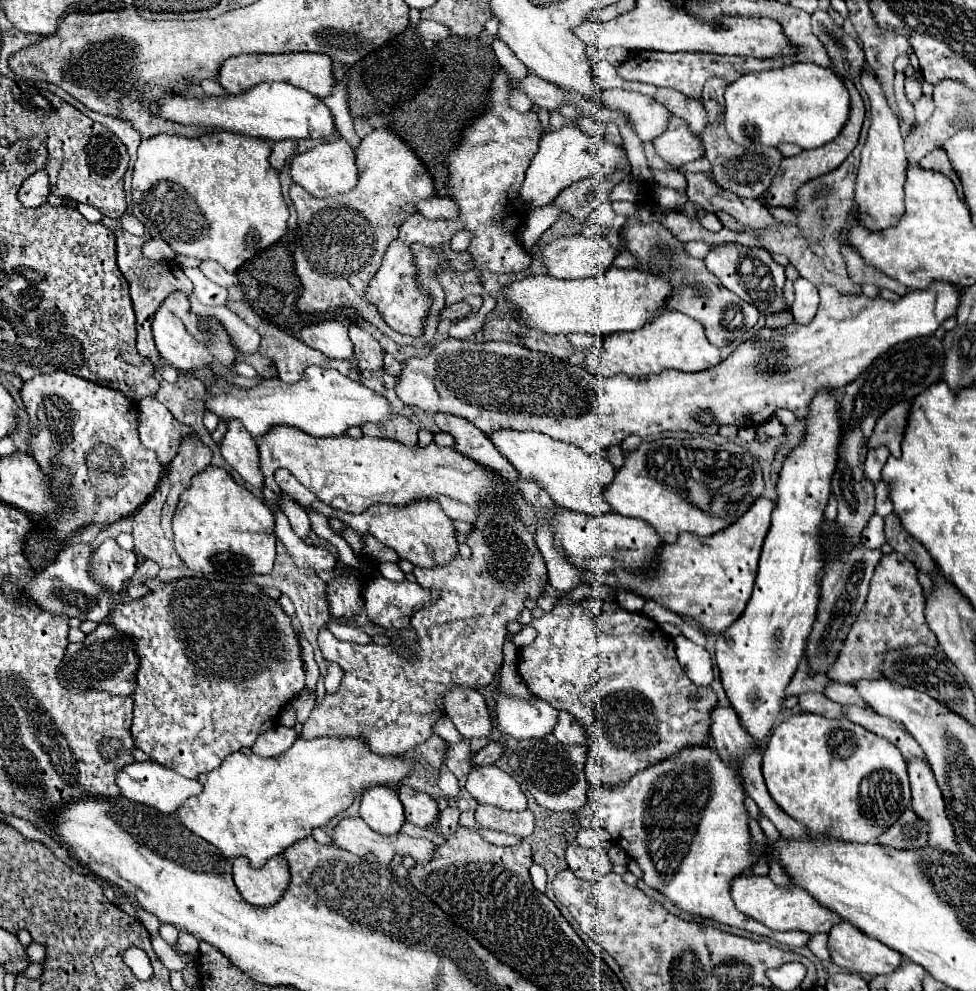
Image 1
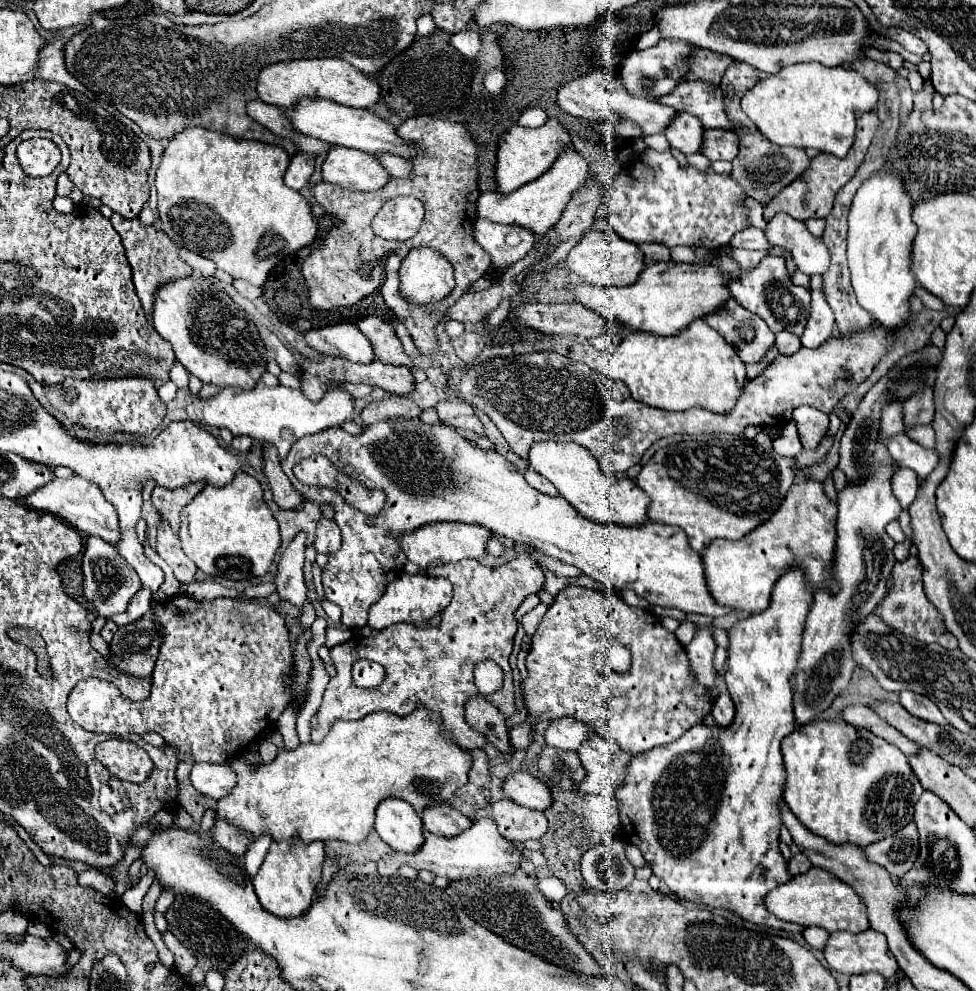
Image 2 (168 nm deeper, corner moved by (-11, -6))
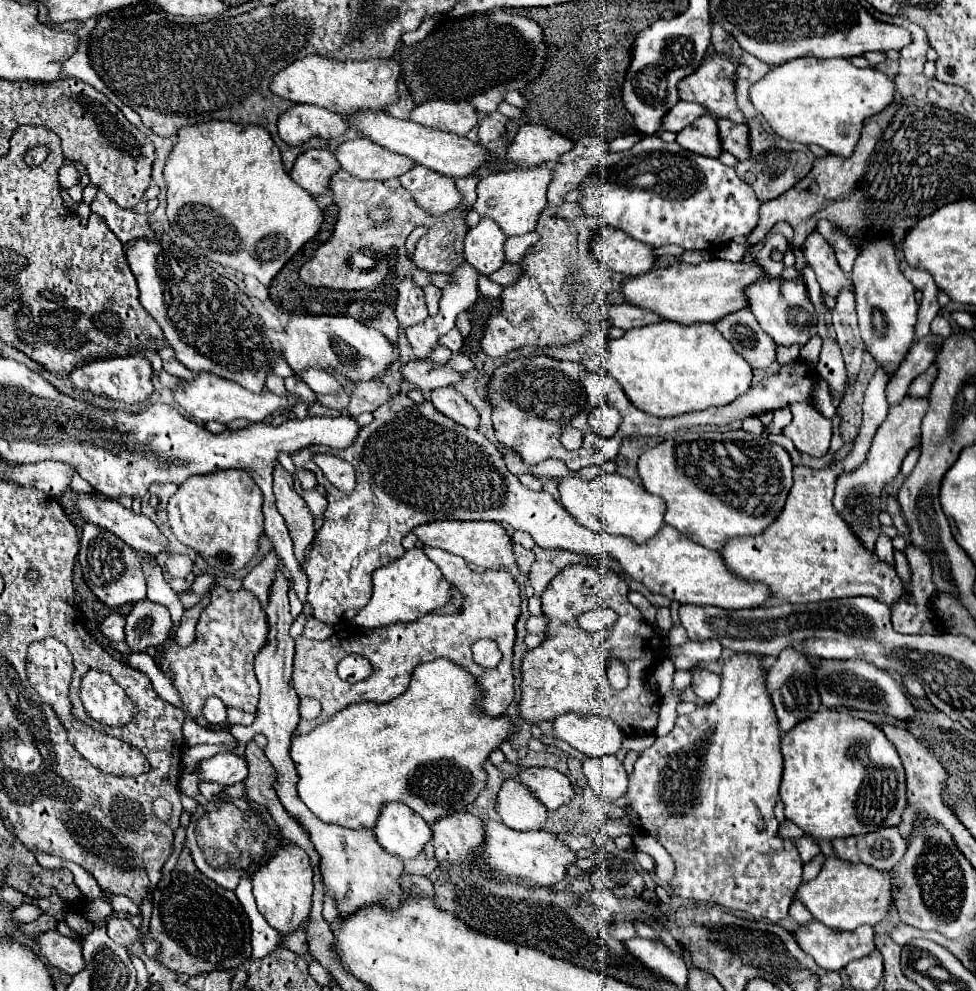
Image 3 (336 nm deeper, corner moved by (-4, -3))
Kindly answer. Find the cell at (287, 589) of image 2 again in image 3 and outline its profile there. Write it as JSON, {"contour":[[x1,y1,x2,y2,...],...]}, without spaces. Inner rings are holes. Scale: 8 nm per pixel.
{"contour":[[270,551,252,571,248,571,248,575,242,579,242,585,246,591,250,591,252,595,258,597,258,601,262,603,262,607,268,603,268,593,270,593,270,583,274,581,276,569,278,569,280,561,276,551]]}

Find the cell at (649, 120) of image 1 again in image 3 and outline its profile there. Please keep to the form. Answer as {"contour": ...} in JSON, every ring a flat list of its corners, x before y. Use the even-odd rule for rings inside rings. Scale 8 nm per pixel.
{"contour":[[702,117,698,123,692,123,690,127,682,129,676,139,682,147,688,151,708,155,708,157,718,157,722,153,720,145,720,135,718,135,718,125,714,117]]}

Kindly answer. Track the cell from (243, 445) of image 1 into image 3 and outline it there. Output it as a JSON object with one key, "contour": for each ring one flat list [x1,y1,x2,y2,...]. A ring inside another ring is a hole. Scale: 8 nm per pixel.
{"contour":[[282,465,274,469,274,495,276,495,276,507,286,521,288,533,294,543,294,553,303,571,304,549,314,539,314,517,306,507,306,501,294,491,294,479]]}

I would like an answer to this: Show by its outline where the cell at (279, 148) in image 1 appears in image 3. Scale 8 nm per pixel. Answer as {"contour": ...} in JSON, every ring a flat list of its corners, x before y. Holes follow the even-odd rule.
{"contour":[[310,149,296,159,290,177,312,197,320,197,328,191,330,179,338,169,340,165,334,151]]}

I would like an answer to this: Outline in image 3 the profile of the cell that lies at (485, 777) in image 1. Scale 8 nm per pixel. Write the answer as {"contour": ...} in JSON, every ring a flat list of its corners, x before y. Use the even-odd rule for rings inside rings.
{"contour":[[526,767,518,769,518,775,548,809,558,809,562,805,568,805,574,797,574,787,570,779,558,769]]}

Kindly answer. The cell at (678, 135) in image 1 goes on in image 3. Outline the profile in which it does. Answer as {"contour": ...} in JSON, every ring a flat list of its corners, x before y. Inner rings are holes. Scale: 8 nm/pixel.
{"contour":[[718,119,720,139,724,151,744,161,750,157,750,129,746,123,734,123,730,119]]}

